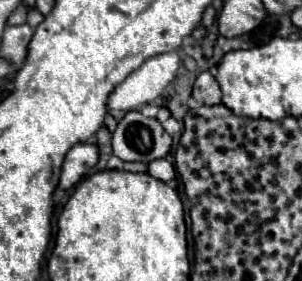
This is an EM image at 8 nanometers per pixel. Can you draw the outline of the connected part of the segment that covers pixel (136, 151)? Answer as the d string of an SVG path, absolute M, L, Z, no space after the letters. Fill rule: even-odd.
M131 110L113 132L113 154L123 162L153 162L165 158L171 150L171 136L155 118L145 118Z

